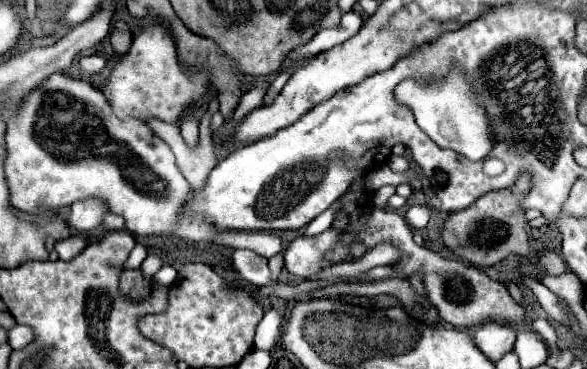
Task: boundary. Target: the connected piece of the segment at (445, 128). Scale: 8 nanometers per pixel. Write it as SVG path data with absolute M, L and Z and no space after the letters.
M453 70L445 82L431 86L423 86L415 80L405 80L397 86L395 98L413 110L421 130L429 134L429 138L441 148L451 148L473 162L483 160L489 154L493 142L489 140L487 134L489 124L485 108L477 104L477 96L461 72Z

